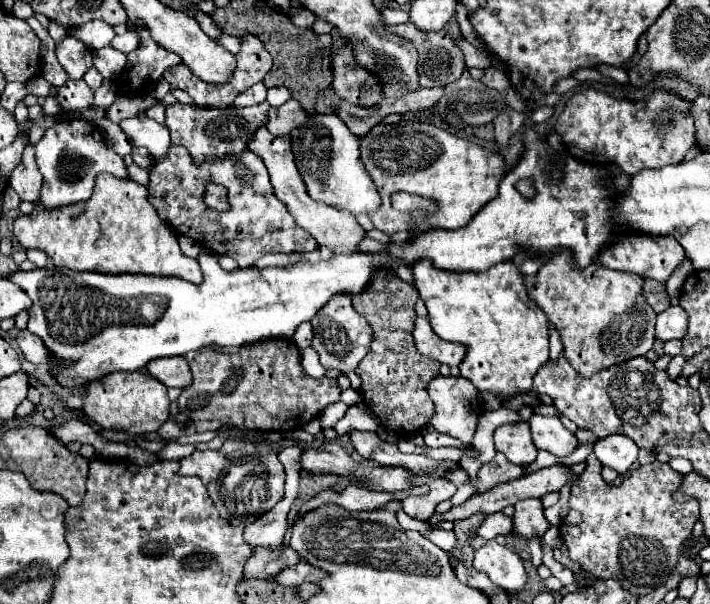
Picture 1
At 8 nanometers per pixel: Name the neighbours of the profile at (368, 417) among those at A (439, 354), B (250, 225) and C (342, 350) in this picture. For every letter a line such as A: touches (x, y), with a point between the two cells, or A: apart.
A: apart
B: apart
C: apart

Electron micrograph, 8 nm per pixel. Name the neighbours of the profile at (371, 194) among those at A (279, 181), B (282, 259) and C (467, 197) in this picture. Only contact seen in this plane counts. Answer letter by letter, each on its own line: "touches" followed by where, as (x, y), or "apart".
A: touches (306, 187)
B: apart
C: touches (370, 176)

